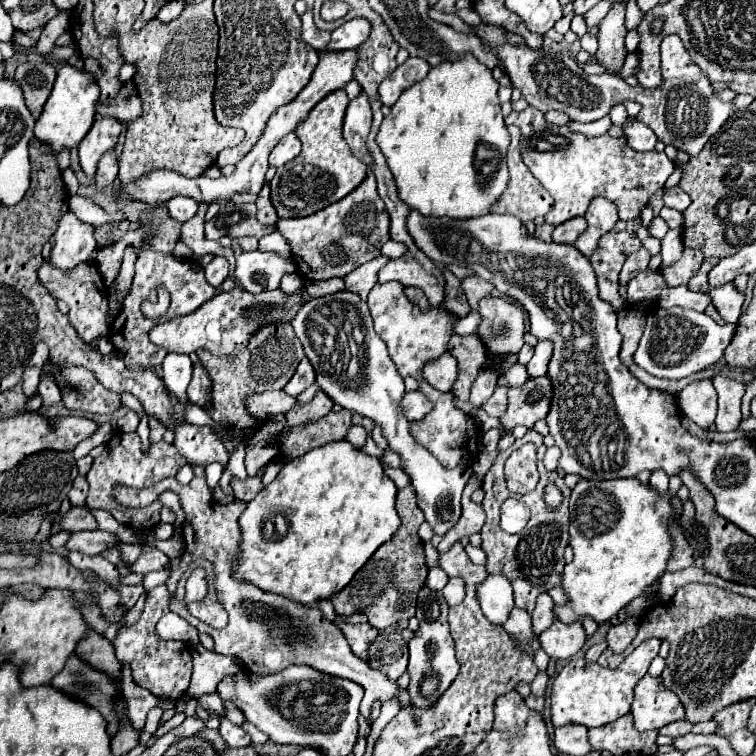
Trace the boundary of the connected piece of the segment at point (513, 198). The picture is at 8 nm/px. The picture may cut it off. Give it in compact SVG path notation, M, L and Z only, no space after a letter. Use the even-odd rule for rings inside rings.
M508 125L510 133L510 147L508 147L508 189L504 191L504 197L492 205L492 213L508 213L518 217L522 223L534 221L536 217L544 217L552 211L552 197L548 191L544 191L536 177L532 177L530 169L524 165L520 157L520 129L516 125Z

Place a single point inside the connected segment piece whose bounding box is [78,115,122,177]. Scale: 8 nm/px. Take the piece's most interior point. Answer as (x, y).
(104, 134)

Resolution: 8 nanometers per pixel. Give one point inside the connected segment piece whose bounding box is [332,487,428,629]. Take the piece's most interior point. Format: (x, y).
(386, 589)

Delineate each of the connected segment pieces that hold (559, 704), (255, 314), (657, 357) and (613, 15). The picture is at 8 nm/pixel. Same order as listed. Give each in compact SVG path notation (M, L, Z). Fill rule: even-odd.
M648 639L640 647L636 647L616 669L604 669L598 663L590 663L586 659L570 661L558 675L552 685L550 707L552 707L552 723L554 727L566 723L582 723L586 727L600 727L616 721L626 715L632 707L632 697L636 689L636 681L646 675L652 659L660 651L660 639Z
M302 279L302 287L294 295L286 295L282 289L264 291L260 295L252 295L242 291L240 287L234 287L232 291L224 293L220 291L214 299L206 301L200 309L196 309L190 315L176 317L168 323L158 323L150 331L150 341L158 347L164 347L170 353L194 353L198 349L208 349L210 353L216 353L218 357L226 355L232 357L236 353L242 353L248 347L248 341L252 339L252 333L256 329L262 329L268 323L284 321L290 323L292 317L296 317L298 309L306 303L306 281Z
M680 307L654 309L648 315L648 323L640 339L638 351L634 355L634 361L654 377L682 379L714 365L724 355L724 349L728 347L732 337L734 337L732 323L716 325L716 321L712 321L706 313L686 311Z
M614 3L610 13L600 21L596 59L608 73L620 73L624 59L628 55L624 47L624 37L626 37L624 11L626 7L622 3Z

